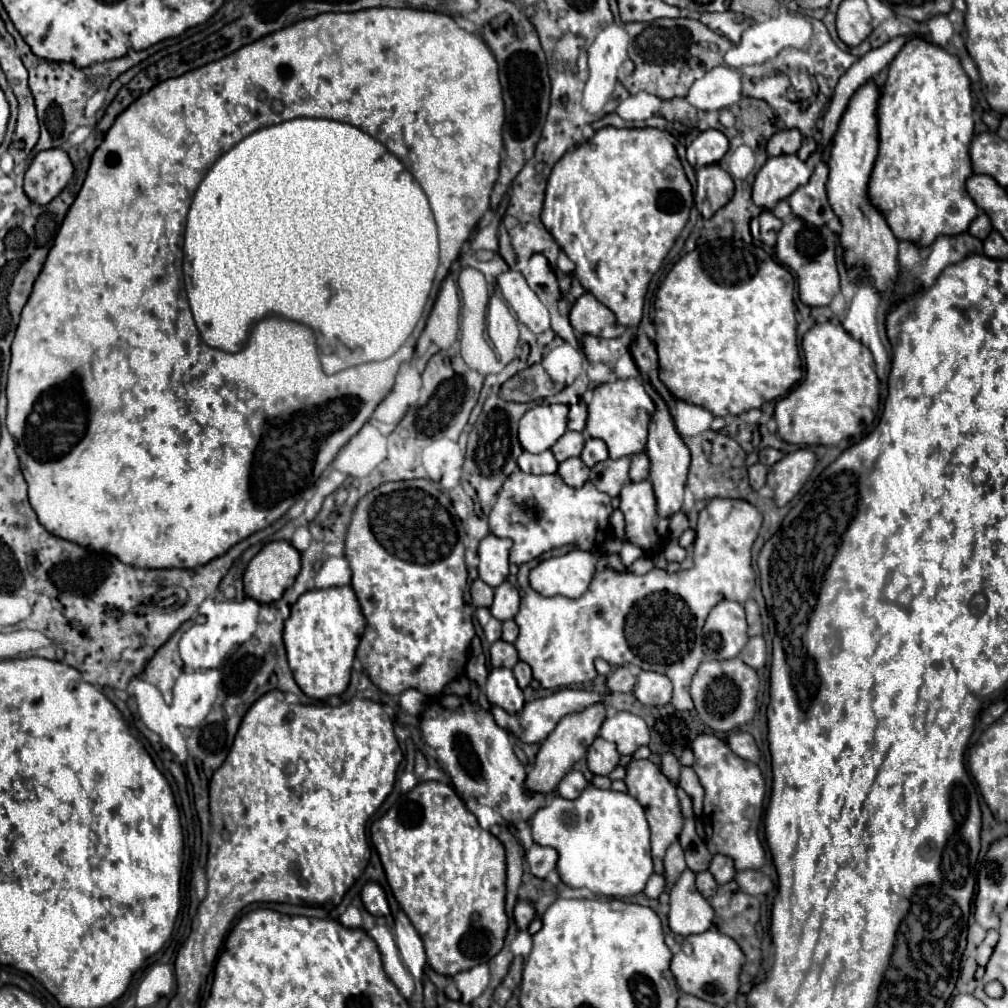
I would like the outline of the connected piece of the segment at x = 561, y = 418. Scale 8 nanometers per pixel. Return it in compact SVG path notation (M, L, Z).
M537 405L519 421L519 441L529 453L551 449L567 431L567 405Z

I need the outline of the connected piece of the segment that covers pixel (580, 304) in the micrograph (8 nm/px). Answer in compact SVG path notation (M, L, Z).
M585 293L575 301L569 313L569 321L577 333L597 335L605 339L623 337L627 331L623 325L617 323L613 311L599 303L591 293Z

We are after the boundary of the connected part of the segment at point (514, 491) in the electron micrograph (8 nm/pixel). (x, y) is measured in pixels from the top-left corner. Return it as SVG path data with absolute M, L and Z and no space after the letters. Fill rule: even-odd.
M515 469L497 493L497 503L489 515L489 527L497 537L509 537L513 541L509 561L521 565L563 545L573 545L581 551L599 551L601 545L613 537L609 529L611 513L611 497L601 493L591 481L573 489L565 485L557 473L529 475Z

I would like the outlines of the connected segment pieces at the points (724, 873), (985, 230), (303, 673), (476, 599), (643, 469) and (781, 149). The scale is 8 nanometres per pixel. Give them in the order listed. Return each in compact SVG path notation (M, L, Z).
M717 853L717 855L713 855L713 859L711 859L711 867L709 867L709 871L713 873L713 877L715 877L717 883L727 883L727 881L731 881L733 875L735 875L733 859L727 857L727 855Z
M981 211L979 217L975 219L975 223L971 223L969 233L971 233L973 237L977 237L977 239L985 239L985 237L991 233L991 221L987 219L987 215L985 215L983 211Z
M351 587L313 589L297 599L285 621L283 641L293 677L307 697L327 699L347 689L363 627L365 619Z
M475 579L471 583L471 599L475 607L491 607L493 603L493 589L487 587L481 579Z
M647 451L635 453L631 457L629 477L631 477L631 481L645 481L645 479L649 479L649 457L647 457Z
M783 129L777 131L769 143L767 143L767 155L785 155L785 153L797 153L801 147L801 133L797 129Z

